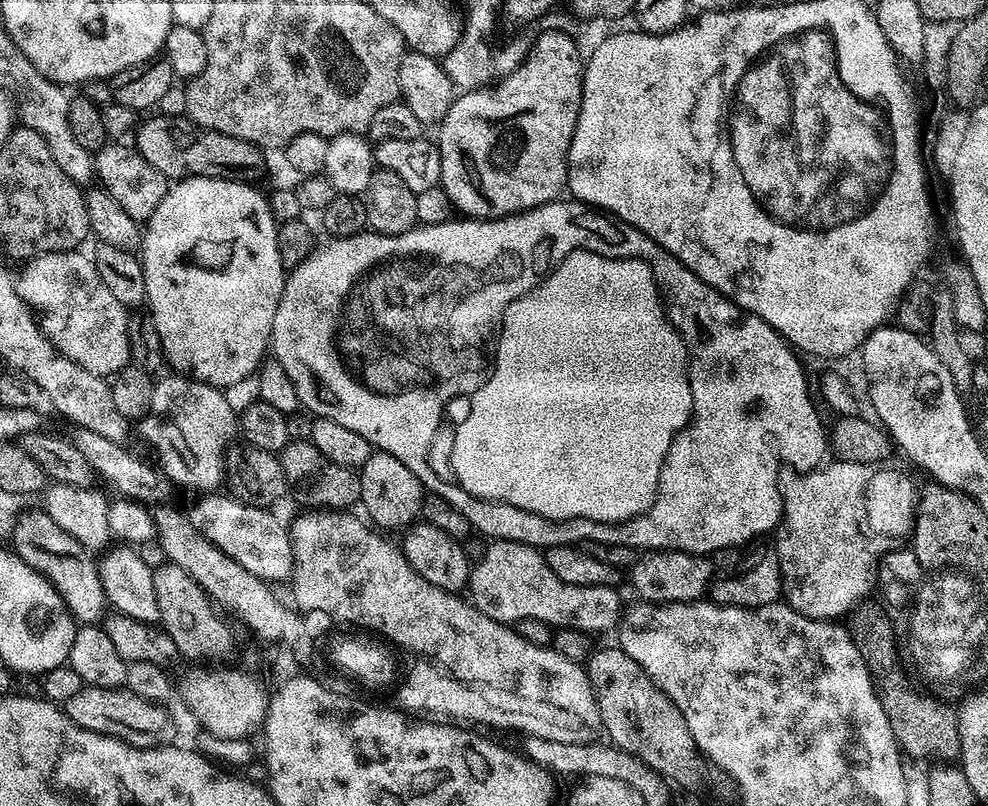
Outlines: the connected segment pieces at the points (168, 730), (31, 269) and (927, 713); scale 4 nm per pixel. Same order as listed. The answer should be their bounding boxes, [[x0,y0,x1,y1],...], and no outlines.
[[62,686,176,748],[15,250,130,378],[846,602,958,762]]

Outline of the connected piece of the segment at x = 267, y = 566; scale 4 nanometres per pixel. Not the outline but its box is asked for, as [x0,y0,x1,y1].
[190,494,292,581]

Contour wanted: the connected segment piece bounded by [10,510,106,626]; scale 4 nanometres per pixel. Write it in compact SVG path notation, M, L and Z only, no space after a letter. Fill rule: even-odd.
M43 510L22 511L12 528L10 544L16 555L22 557L31 568L41 572L56 587L72 616L81 625L95 625L105 615L106 601L97 563L88 558L85 547L58 526L50 514Z

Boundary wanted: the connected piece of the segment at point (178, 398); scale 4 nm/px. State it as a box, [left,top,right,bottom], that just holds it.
[138,374,238,490]

